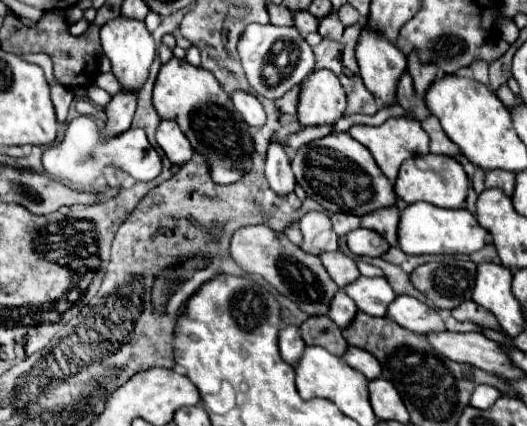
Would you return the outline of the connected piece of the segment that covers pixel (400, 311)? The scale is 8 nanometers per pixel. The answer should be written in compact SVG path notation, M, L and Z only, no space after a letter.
M397 295L395 301L389 305L387 315L399 323L401 327L413 333L429 333L429 331L445 331L443 319L437 309L421 303L415 297Z

